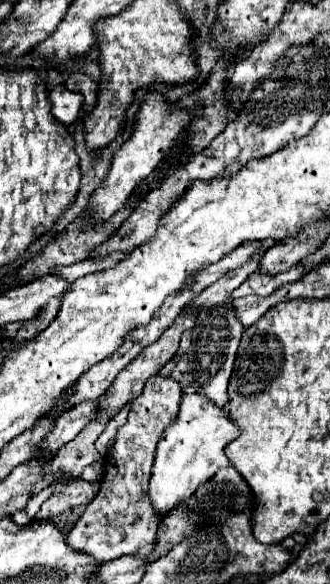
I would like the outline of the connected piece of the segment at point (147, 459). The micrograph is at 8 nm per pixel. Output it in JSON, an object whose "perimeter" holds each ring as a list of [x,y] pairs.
{"perimeter":[[[156,375],[146,381],[146,389],[130,405],[126,423],[118,427],[114,445],[110,447],[110,455],[104,463],[104,477],[96,499],[86,507],[76,527],[66,537],[66,543],[74,551],[90,553],[98,563],[106,563],[122,555],[130,555],[156,539],[158,515],[148,499],[150,469],[154,463],[156,443],[164,429],[176,419],[180,401],[182,387],[172,377]]]}

